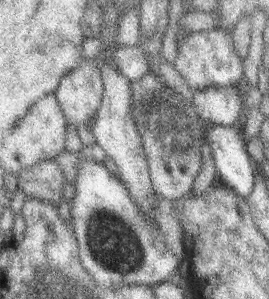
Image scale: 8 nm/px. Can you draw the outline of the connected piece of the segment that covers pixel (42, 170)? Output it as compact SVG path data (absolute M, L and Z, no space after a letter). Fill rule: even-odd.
M54 160L39 161L32 168L20 171L17 188L25 198L42 200L57 205L62 199L62 184L65 179L60 165Z

